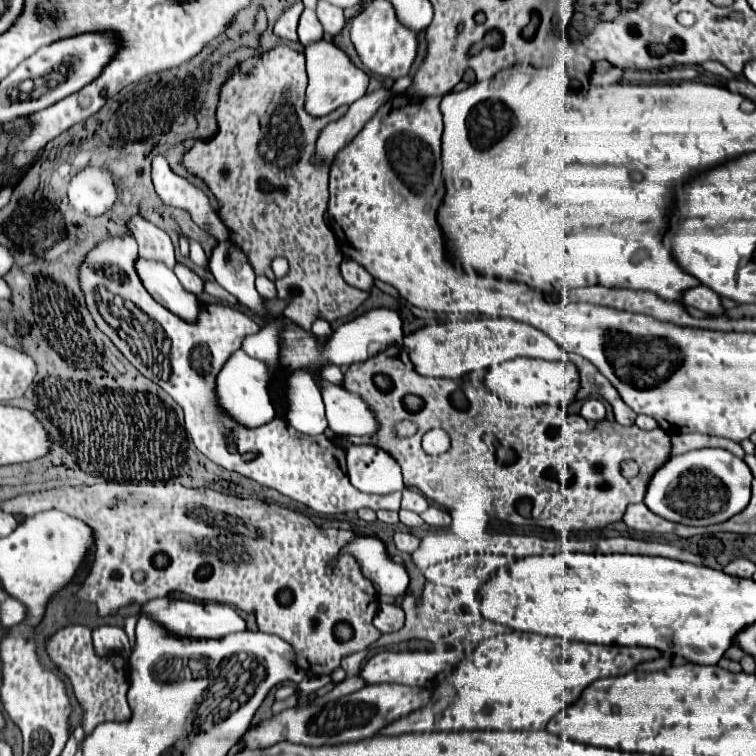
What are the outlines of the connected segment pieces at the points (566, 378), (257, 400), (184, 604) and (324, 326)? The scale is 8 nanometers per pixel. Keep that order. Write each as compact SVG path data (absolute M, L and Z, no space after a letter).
M518 357L518 359L512 359L512 361L500 363L496 375L494 375L494 367L492 367L486 373L484 383L494 395L498 395L500 399L504 399L512 405L568 407L568 405L574 403L576 393L580 389L580 375L578 375L578 369L572 361L544 361L544 359Z
M244 351L232 353L232 357L224 363L224 369L220 369L220 377L216 377L216 401L220 401L220 407L228 413L228 417L248 429L266 425L276 415L274 407L268 407L266 367L262 361L248 357Z
M170 597L152 599L142 607L152 619L162 623L170 633L178 637L194 637L194 639L222 639L228 633L238 633L246 629L244 619L236 613L234 607L226 603L194 603L194 601L180 601Z
M316 319L310 327L312 335L316 335L318 339L330 339L330 323L324 319Z

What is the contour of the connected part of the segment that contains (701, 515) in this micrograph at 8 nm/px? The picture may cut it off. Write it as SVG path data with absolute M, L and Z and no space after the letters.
M698 449L670 457L652 477L644 503L656 515L682 525L724 523L744 511L750 501L752 473L748 465L726 449Z

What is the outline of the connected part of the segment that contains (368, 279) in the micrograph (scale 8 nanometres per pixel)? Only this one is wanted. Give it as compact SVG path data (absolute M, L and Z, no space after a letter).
M350 259L342 261L340 272L348 285L352 285L356 289L362 289L362 291L368 291L374 283L374 277L370 273L366 273L364 269L360 269L360 265L356 261L350 261Z

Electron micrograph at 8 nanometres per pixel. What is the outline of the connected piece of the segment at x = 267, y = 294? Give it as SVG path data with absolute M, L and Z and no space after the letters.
M264 275L256 277L256 291L258 291L264 299L276 299L274 283L272 283L268 277L264 277Z

